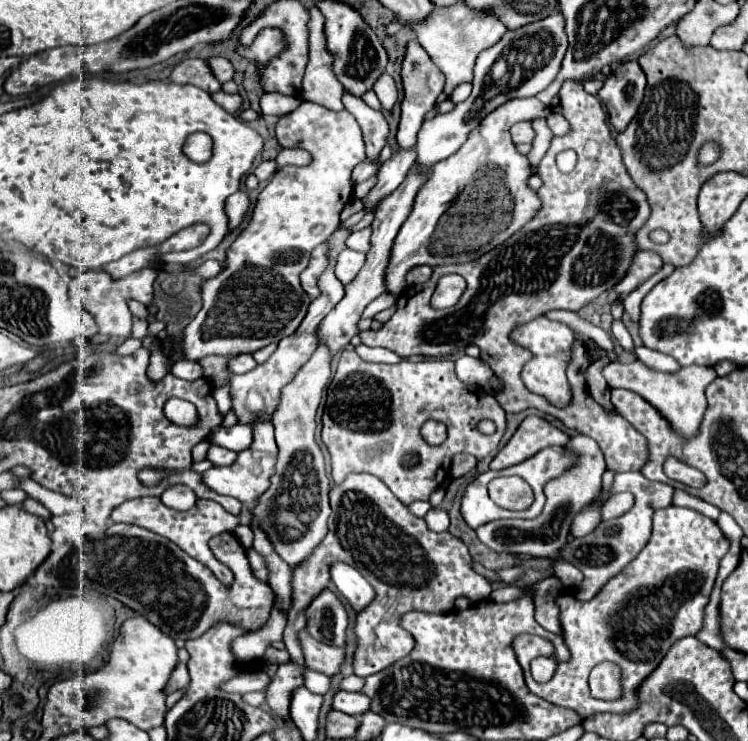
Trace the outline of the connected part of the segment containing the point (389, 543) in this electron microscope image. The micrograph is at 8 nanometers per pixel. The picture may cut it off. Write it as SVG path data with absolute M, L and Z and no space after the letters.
M351 473L343 483L333 485L329 491L331 515L329 533L315 547L311 559L297 569L293 569L293 587L299 589L295 597L295 609L287 617L287 627L283 641L291 655L291 663L279 665L271 685L267 687L267 707L271 715L279 719L289 717L289 697L291 691L303 685L303 653L297 641L297 633L306 627L305 610L309 602L324 589L330 580L329 563L343 561L355 567L375 589L375 599L367 609L361 609L355 619L357 649L353 653L353 671L359 677L367 677L383 671L401 657L405 657L411 647L411 635L399 627L399 617L407 611L431 611L449 613L453 611L453 601L459 595L469 597L473 603L489 599L491 583L471 569L471 555L465 543L451 533L433 533L427 529L425 521L407 515L407 507L393 497L393 493L369 473Z

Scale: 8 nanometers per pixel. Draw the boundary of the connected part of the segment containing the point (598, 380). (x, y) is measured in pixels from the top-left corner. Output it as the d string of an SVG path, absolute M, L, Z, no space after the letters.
M603 357L603 359L599 359L597 363L589 365L587 371L585 371L585 379L587 379L587 385L589 385L591 397L593 397L603 409L607 409L609 413L615 413L615 407L613 407L613 403L611 403L611 399L609 399L609 387L607 387L607 383L605 383L603 375L601 375L601 369L603 369L607 363L609 363L609 359Z

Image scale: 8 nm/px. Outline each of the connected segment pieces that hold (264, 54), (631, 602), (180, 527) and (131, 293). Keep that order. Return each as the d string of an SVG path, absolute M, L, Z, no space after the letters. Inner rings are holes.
M265 27L257 33L255 41L245 47L245 45L237 45L237 53L251 61L255 67L259 65L267 65L267 61L271 61L271 57L275 57L275 53L283 53L283 45L287 45L287 39L283 39L283 33L279 33L279 29L275 27Z
M665 507L665 509L655 511L655 515L653 515L653 535L651 535L649 543L643 547L639 557L635 557L623 571L619 571L615 577L611 577L591 601L579 601L573 593L565 593L557 599L557 605L561 609L561 615L559 615L561 629L563 629L561 635L563 635L565 645L571 651L571 659L563 662L563 665L559 665L559 669L555 671L555 675L549 683L543 683L543 685L535 683L531 675L530 663L531 659L535 659L539 655L553 655L553 643L543 639L543 637L537 637L537 635L517 635L515 637L513 649L517 653L517 661L523 669L525 683L527 683L529 691L535 693L537 697L553 703L553 705L573 709L575 713L579 713L581 719L585 719L593 713L625 713L625 711L631 711L637 705L635 689L651 673L651 669L655 669L659 665L659 661L669 651L669 647L677 639L683 639L687 635L695 635L699 631L699 627L703 623L703 609L709 601L719 563L728 552L729 547L730 542L725 538L719 525L715 521L711 521L709 517L703 517L701 513L695 513L693 509ZM603 661L611 661L611 663L617 663L621 667L621 689L623 689L623 693L615 701L595 701L595 697L591 697L591 691L589 691L589 683L587 683L589 673L595 665L599 665Z
M137 497L137 499L131 499L131 501L125 501L123 505L117 505L111 513L111 519L115 523L133 523L133 525L139 525L139 527L145 527L157 535L163 535L167 539L171 539L173 543L177 543L187 555L191 555L193 559L197 559L199 563L203 563L205 567L209 567L215 577L221 581L221 583L231 583L233 581L233 573L231 569L227 569L221 561L215 559L215 555L211 553L207 541L213 537L213 535L219 535L223 531L233 531L239 523L239 519L231 513L227 513L219 503L215 501L203 501L199 499L197 505L189 511L175 511L175 509L169 509L165 507L159 497Z
M145 267L141 271L135 271L123 279L113 279L105 271L83 271L77 277L71 279L69 283L69 297L73 305L85 307L93 317L95 323L99 325L99 333L120 338L129 338L131 335L131 311L127 307L127 299L137 299L145 305L153 301L154 290L153 281L157 277L157 271L151 267Z

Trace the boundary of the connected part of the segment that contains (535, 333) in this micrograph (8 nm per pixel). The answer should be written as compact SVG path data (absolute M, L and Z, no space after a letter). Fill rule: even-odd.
M541 315L541 317L535 317L533 321L529 321L527 325L521 325L513 333L513 339L521 347L525 347L533 353L533 357L527 361L527 365L521 371L521 379L527 385L527 389L531 389L537 395L543 395L557 407L567 405L571 395L569 395L569 383L567 383L565 371L573 357L573 331L565 323L549 321L547 317Z

